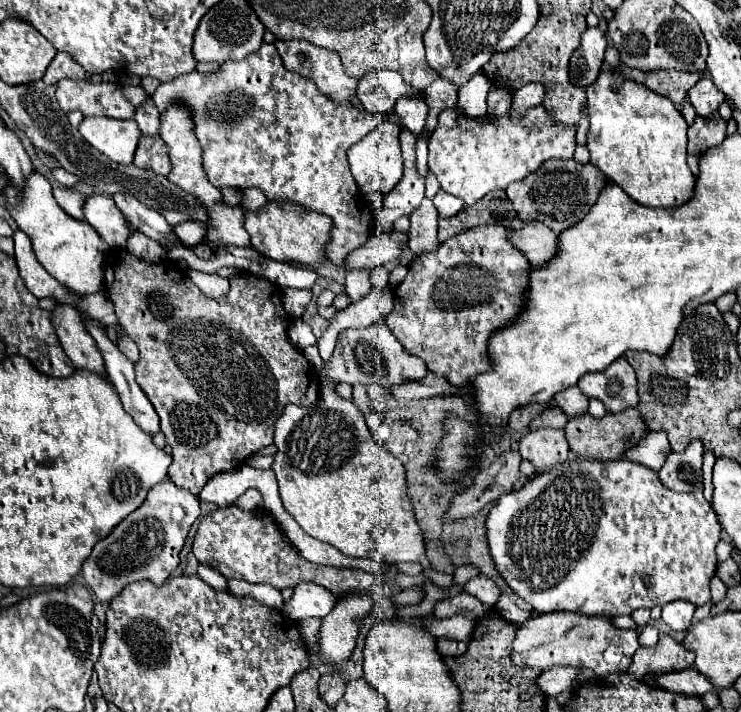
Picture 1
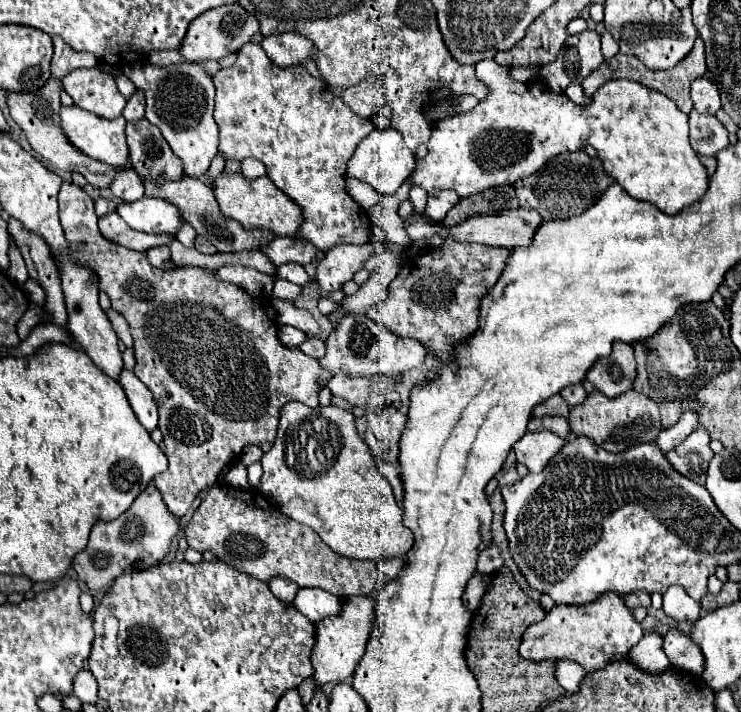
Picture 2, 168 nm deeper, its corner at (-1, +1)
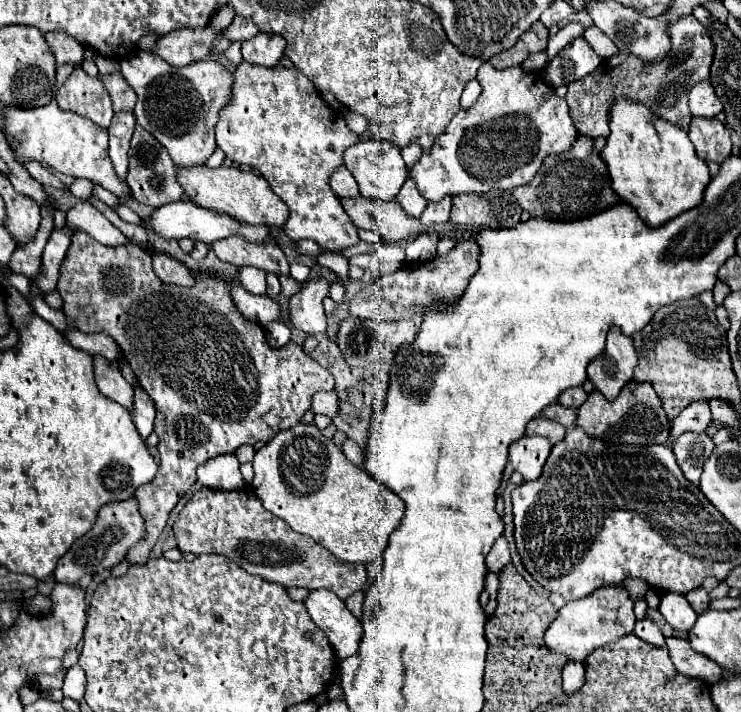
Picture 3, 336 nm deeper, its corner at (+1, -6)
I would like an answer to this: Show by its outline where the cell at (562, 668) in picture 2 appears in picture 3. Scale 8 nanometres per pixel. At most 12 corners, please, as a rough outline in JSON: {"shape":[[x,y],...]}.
{"shape":[[568,661],[562,679],[572,695],[586,681],[584,663]]}

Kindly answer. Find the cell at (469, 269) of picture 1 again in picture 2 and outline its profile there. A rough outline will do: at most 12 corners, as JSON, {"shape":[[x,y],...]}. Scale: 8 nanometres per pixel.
{"shape":[[510,250],[408,258],[368,316],[440,364],[478,330]]}

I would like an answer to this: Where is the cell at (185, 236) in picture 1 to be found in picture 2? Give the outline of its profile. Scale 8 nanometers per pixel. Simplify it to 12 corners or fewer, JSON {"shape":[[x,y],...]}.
{"shape":[[182,222],[176,240],[186,248],[194,246],[196,232],[188,222]]}

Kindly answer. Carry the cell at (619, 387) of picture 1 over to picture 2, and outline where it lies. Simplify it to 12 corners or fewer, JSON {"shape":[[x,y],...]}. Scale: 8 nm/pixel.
{"shape":[[614,344],[586,380],[608,398],[632,390],[632,346]]}

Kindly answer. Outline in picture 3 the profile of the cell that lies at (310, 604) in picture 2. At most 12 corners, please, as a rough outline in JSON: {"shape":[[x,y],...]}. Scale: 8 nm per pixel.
{"shape":[[328,589],[304,601],[340,659],[358,651],[362,625]]}

